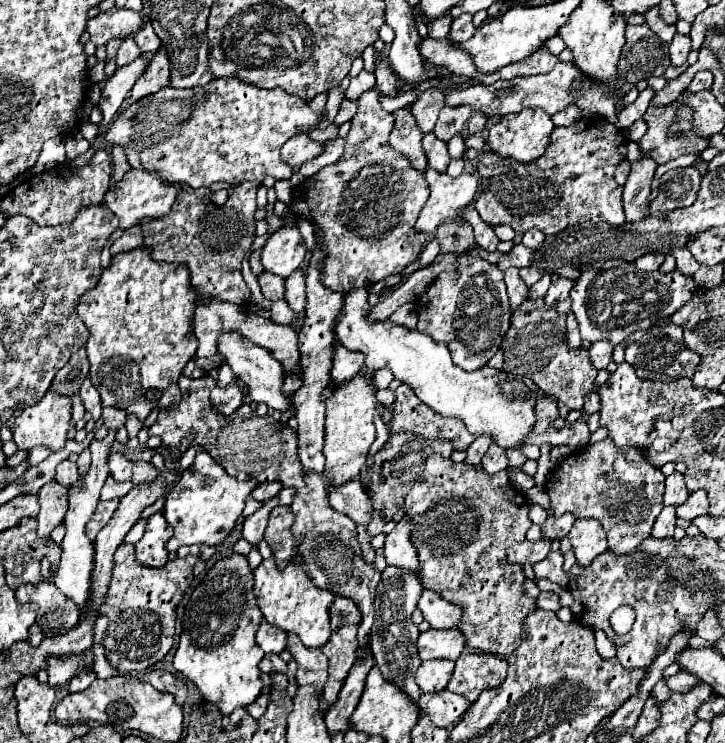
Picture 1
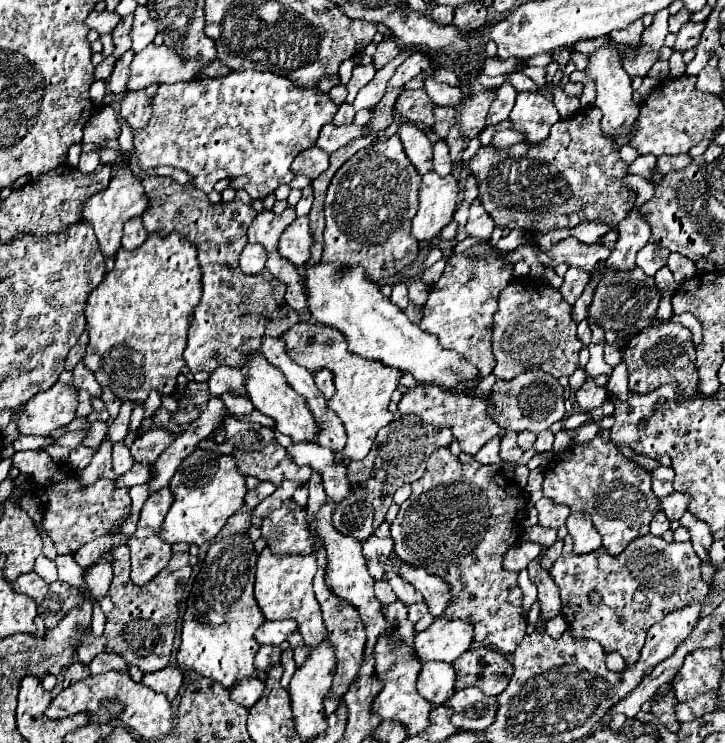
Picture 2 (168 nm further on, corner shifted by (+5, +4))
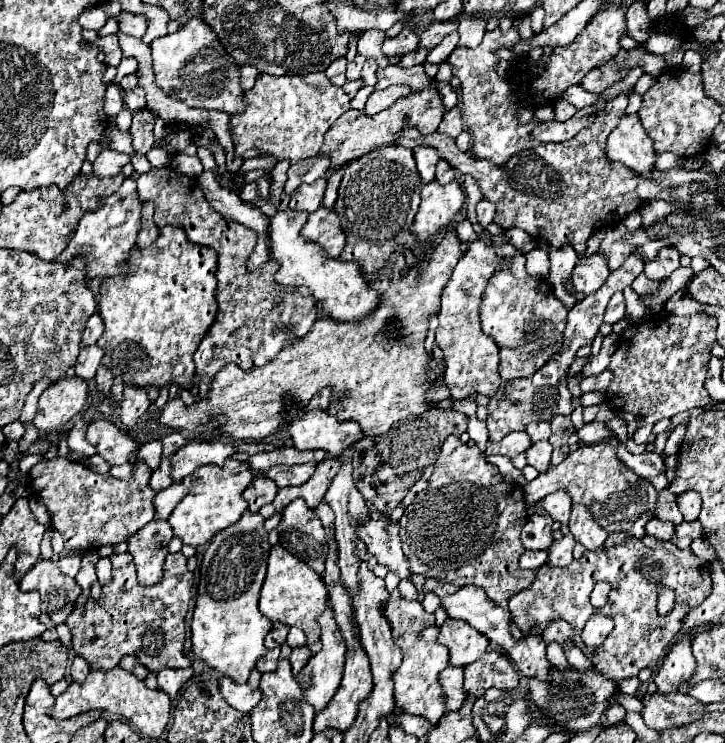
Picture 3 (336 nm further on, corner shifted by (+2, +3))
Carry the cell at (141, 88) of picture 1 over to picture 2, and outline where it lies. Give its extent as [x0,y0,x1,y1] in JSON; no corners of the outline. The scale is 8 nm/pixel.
[121,85,159,129]

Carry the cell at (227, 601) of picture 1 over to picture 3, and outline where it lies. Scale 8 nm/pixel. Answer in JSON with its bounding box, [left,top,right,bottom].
[192,510,272,682]

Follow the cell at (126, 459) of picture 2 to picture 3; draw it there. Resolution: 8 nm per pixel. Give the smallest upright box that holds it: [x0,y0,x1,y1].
[86,420,136,466]

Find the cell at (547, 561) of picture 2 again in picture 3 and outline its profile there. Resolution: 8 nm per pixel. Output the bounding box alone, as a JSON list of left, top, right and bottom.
[548,534,576,566]

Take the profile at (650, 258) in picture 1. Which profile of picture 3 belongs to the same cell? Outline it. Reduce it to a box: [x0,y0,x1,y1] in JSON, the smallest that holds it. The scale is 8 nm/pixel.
[644,248,680,280]

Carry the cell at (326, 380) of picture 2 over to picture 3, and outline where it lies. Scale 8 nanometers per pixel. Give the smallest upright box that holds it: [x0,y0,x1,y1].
[308,388,330,410]

